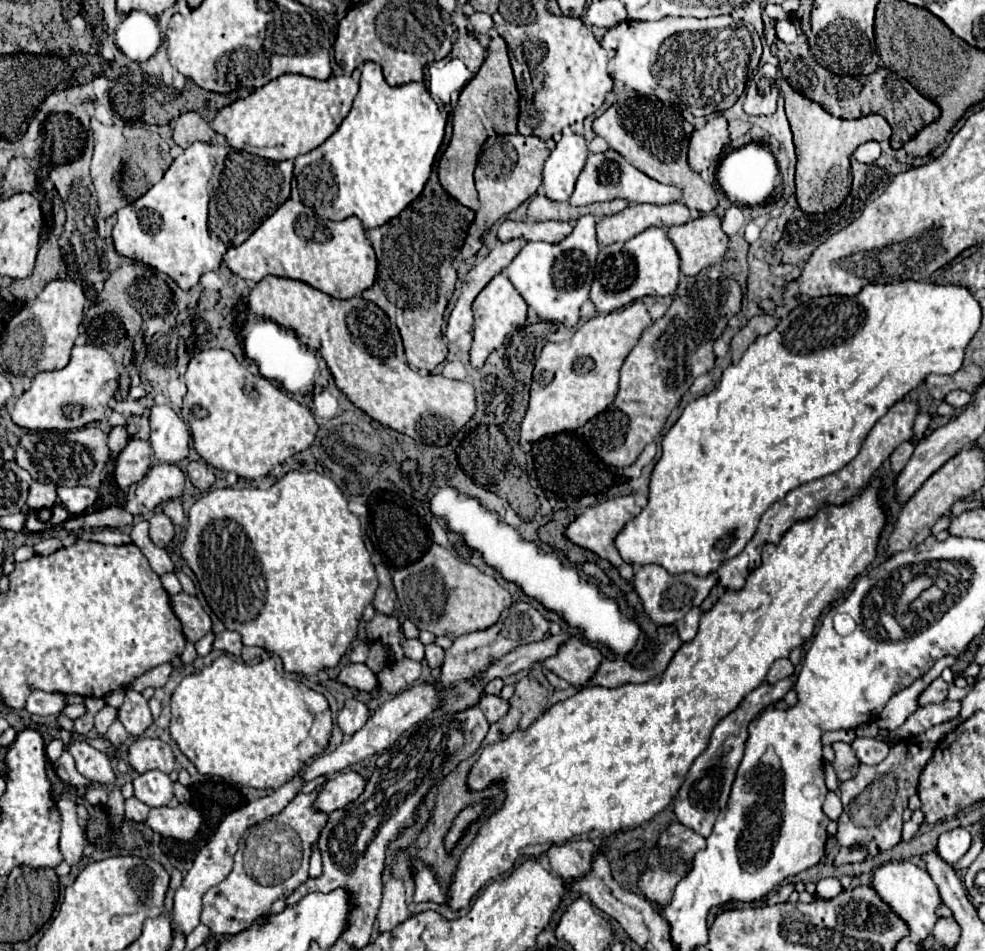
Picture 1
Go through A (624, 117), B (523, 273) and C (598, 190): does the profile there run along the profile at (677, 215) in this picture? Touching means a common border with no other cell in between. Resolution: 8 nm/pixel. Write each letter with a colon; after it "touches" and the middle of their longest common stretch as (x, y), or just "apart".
A: touches (685, 205)
B: touches (595, 234)
C: touches (654, 203)

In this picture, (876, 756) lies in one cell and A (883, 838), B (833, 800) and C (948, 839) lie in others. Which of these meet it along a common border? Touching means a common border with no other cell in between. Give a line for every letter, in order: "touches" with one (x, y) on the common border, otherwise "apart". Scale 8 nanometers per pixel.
A: touches (881, 761)
B: apart
C: apart

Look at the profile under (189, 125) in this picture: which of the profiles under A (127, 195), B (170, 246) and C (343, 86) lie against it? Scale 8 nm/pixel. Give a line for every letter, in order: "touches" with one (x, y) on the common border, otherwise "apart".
A: touches (172, 133)
B: touches (196, 141)
C: touches (212, 128)

